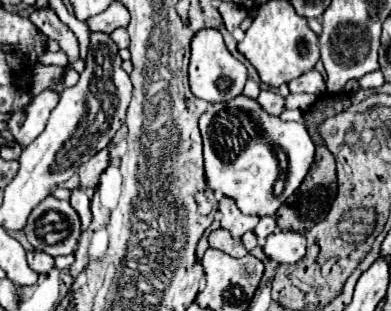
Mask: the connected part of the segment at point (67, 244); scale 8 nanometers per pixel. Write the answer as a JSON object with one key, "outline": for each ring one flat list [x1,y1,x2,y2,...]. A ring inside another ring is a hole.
{"outline":[[48,195,28,217,28,223,24,227,24,233,30,241,30,245,38,251,44,251,52,257,58,255,70,255,74,253,78,239,80,239,80,217,72,209,68,201,58,201,52,195],[48,211,58,211,66,217,66,223,70,225,40,225,40,217]]}

